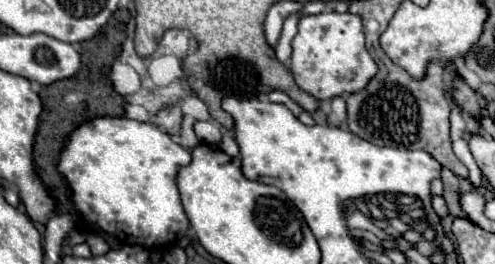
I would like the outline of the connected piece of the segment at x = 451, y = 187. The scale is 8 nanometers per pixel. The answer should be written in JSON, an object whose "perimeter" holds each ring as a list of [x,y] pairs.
{"perimeter":[[[442,169],[442,183],[444,183],[444,193],[442,197],[446,199],[448,203],[448,209],[454,217],[466,217],[458,205],[458,177],[448,171],[448,169]]]}

